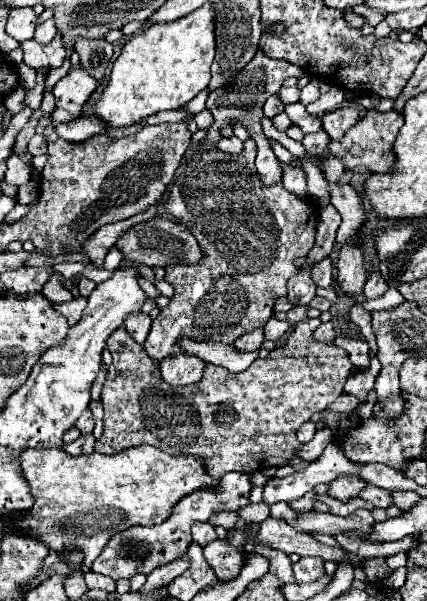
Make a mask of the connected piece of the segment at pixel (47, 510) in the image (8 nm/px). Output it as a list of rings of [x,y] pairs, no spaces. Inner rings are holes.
[[[149,444],[133,446],[113,456],[97,452],[71,456],[63,448],[25,450],[21,468],[31,486],[35,506],[17,520],[17,526],[23,534],[29,532],[31,538],[45,542],[55,552],[61,552],[67,544],[81,546],[87,554],[85,566],[93,564],[113,532],[135,524],[161,524],[183,496],[219,484],[219,478],[209,478],[199,456],[171,456]]]

